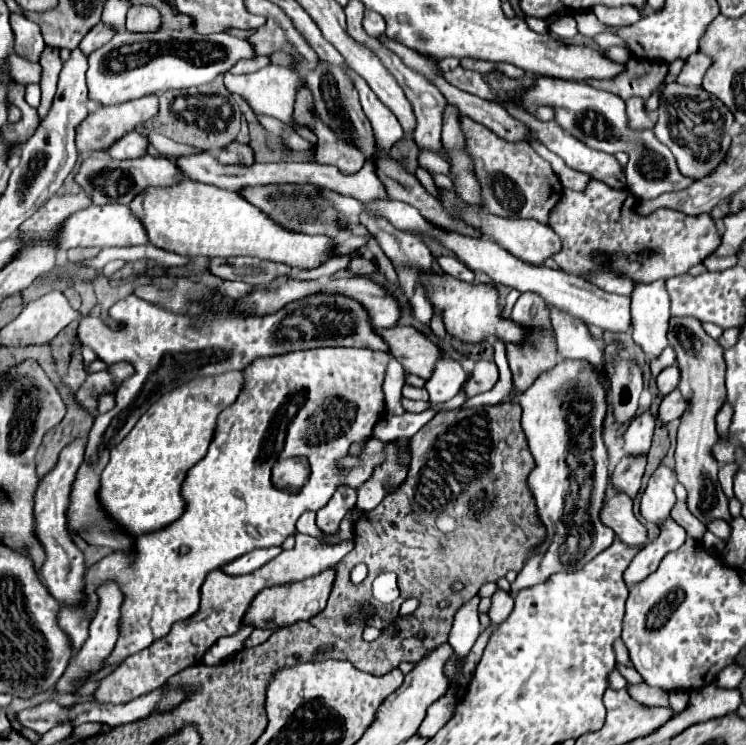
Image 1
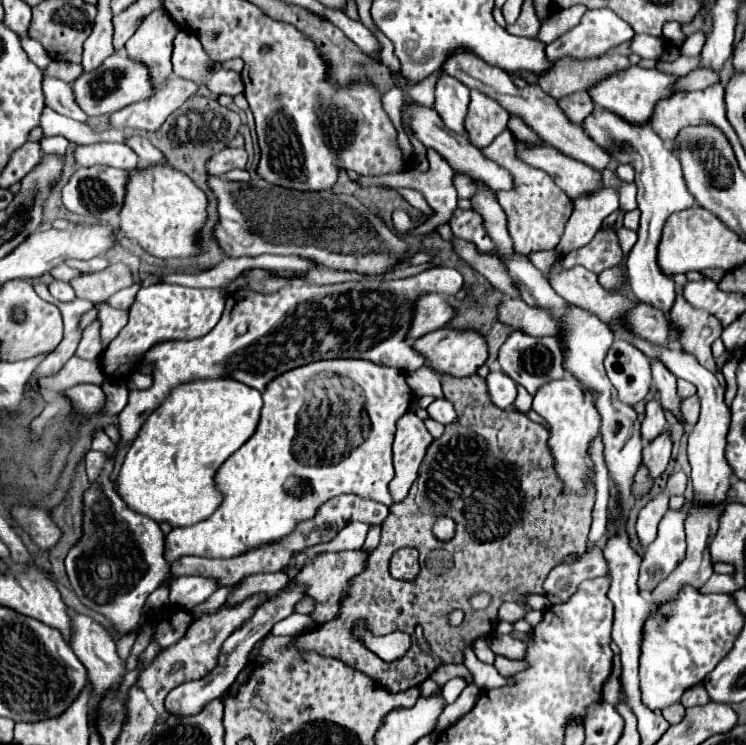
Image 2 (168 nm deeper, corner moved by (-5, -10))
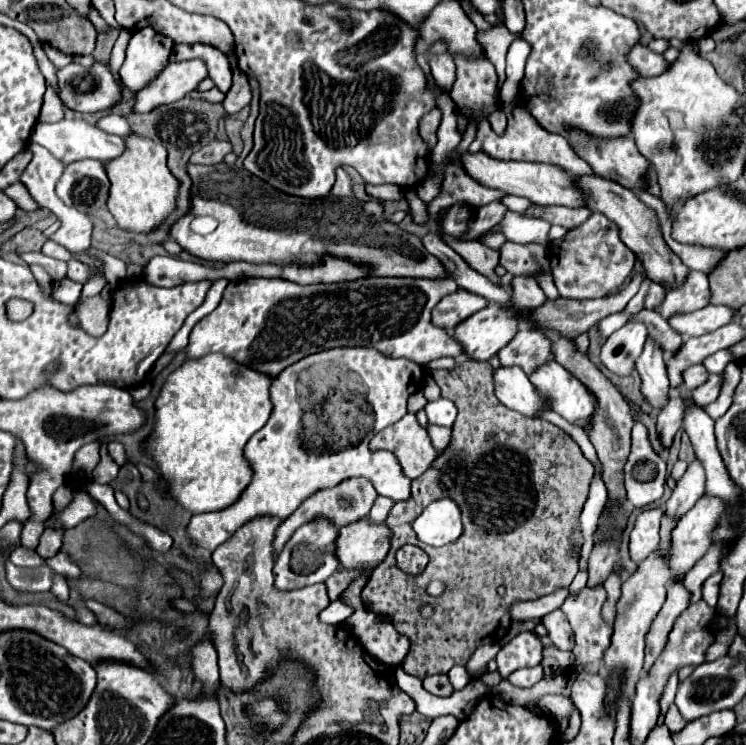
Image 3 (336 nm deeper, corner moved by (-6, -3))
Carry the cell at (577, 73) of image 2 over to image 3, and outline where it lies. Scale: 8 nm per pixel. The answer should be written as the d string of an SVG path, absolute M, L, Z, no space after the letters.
M636 46L630 52L630 64L642 74L642 76L660 76L670 68L670 62L662 56L652 52L646 46Z

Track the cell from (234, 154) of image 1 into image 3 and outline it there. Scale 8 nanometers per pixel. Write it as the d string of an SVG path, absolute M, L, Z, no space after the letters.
M212 140L210 144L206 144L198 152L194 152L190 156L190 162L192 164L218 164L224 160L224 156L228 152L232 152L232 146L228 140Z

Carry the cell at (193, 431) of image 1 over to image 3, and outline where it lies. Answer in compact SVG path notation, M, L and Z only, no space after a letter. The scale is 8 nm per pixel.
M224 354L184 362L172 372L156 400L156 426L144 450L158 462L172 496L192 514L224 510L252 480L244 446L270 418L272 376L254 372Z

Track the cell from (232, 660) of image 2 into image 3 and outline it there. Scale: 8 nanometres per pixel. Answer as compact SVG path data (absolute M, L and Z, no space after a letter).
M316 518L300 526L276 558L276 566L274 566L276 588L296 590L296 588L304 588L316 582L326 582L328 576L332 576L340 566L336 560L336 532L338 528L328 518Z

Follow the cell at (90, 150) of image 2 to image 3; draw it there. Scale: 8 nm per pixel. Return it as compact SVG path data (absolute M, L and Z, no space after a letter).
M66 109L64 120L56 122L56 124L36 124L30 140L48 148L64 164L70 164L70 162L76 162L82 158L94 158L100 162L108 162L124 152L124 140L120 136L114 136L114 134L100 130L96 123L92 122L93 118L96 119L100 115L103 115L103 112L82 113Z

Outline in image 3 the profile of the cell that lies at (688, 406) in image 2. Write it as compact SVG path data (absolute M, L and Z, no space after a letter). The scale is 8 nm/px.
M710 374L710 378L708 378L708 382L706 384L702 384L702 386L698 386L694 392L692 392L692 398L694 398L694 402L700 406L700 404L710 404L710 402L714 402L716 398L718 398L718 394L720 394L720 388L722 388L722 374Z

